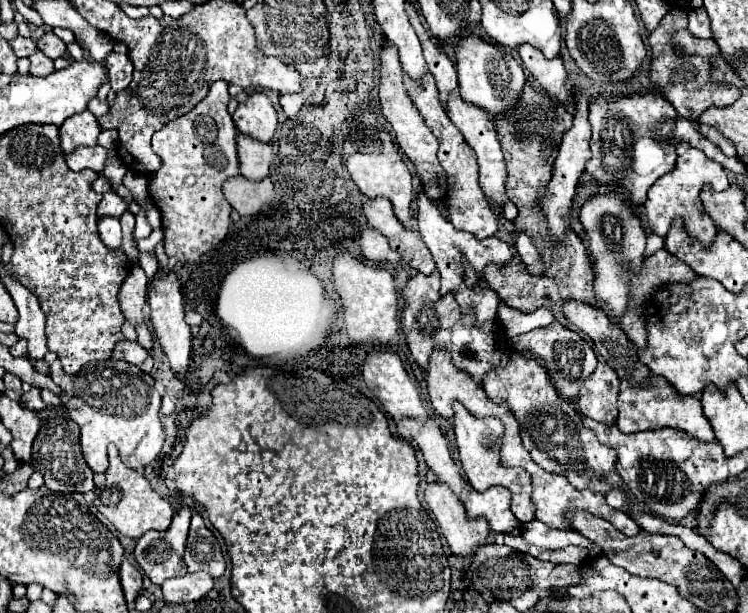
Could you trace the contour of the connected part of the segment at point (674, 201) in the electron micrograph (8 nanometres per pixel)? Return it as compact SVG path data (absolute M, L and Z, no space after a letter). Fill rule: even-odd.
M679 143L677 145L677 165L671 173L663 175L661 179L657 179L657 183L653 183L653 187L647 193L647 201L645 201L645 209L647 209L647 221L653 233L665 237L673 219L681 217L685 221L687 231L697 237L703 245L713 243L715 235L717 235L717 227L711 221L711 217L707 215L699 193L703 185L711 185L715 191L723 191L725 187L729 187L729 179L725 169L719 163L713 163L713 159L709 159L703 151L691 147L689 143Z

